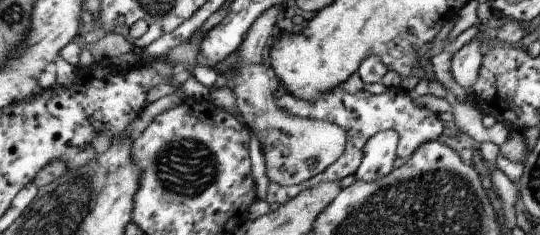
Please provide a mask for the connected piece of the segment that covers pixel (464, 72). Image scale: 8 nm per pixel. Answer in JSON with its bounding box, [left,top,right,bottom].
[451,35,483,94]

